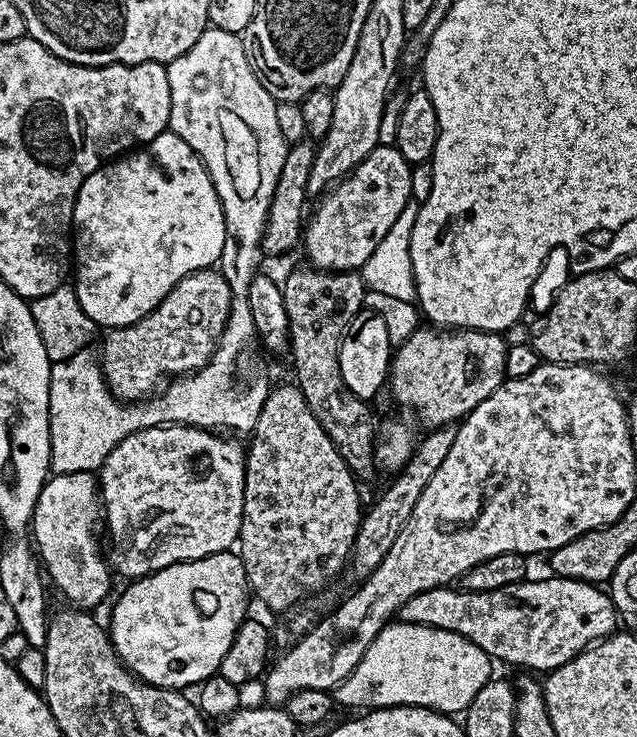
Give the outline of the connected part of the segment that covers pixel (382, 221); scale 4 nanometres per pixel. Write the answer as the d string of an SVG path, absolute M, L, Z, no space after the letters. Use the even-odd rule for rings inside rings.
M380 144L353 172L349 172L343 180L335 186L327 189L319 197L316 209L311 209L310 219L302 232L302 249L308 255L307 263L314 268L320 268L324 272L355 272L360 270L363 264L378 246L382 238L390 231L390 226L398 219L406 204L412 200L411 174L413 165L400 153L400 149L390 144Z

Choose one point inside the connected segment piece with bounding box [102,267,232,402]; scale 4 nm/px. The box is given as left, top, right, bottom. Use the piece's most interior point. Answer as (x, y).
(179, 336)

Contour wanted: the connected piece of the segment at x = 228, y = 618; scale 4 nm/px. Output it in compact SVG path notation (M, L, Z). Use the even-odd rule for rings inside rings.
M232 550L216 552L201 560L166 566L148 576L133 579L129 584L132 585L117 598L112 608L112 628L110 624L112 649L124 667L146 684L177 690L188 690L191 684L199 686L217 675L238 626L249 615L250 585L239 555Z

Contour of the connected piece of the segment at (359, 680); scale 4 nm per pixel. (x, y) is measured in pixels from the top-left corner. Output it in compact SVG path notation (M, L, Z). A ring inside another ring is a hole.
M389 622L370 642L357 668L334 689L334 700L337 705L345 704L348 708L360 708L356 710L391 708L396 705L432 708L445 714L460 714L470 706L478 690L481 690L483 684L493 675L492 667L494 664L489 656L481 648L474 646L474 642L470 642L467 636L430 626Z

